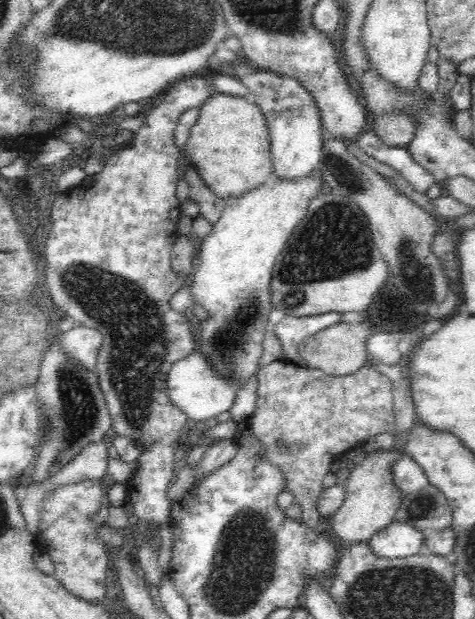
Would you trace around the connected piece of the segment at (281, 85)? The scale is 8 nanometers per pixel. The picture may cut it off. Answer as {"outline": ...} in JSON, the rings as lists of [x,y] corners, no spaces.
{"outline":[[[248,62],[242,64],[234,73],[248,86],[252,100],[264,113],[271,140],[273,176],[304,176],[316,169],[323,160],[321,153],[326,132],[322,124],[322,113],[314,96],[307,86],[296,77],[280,75],[270,70],[253,71]]]}

